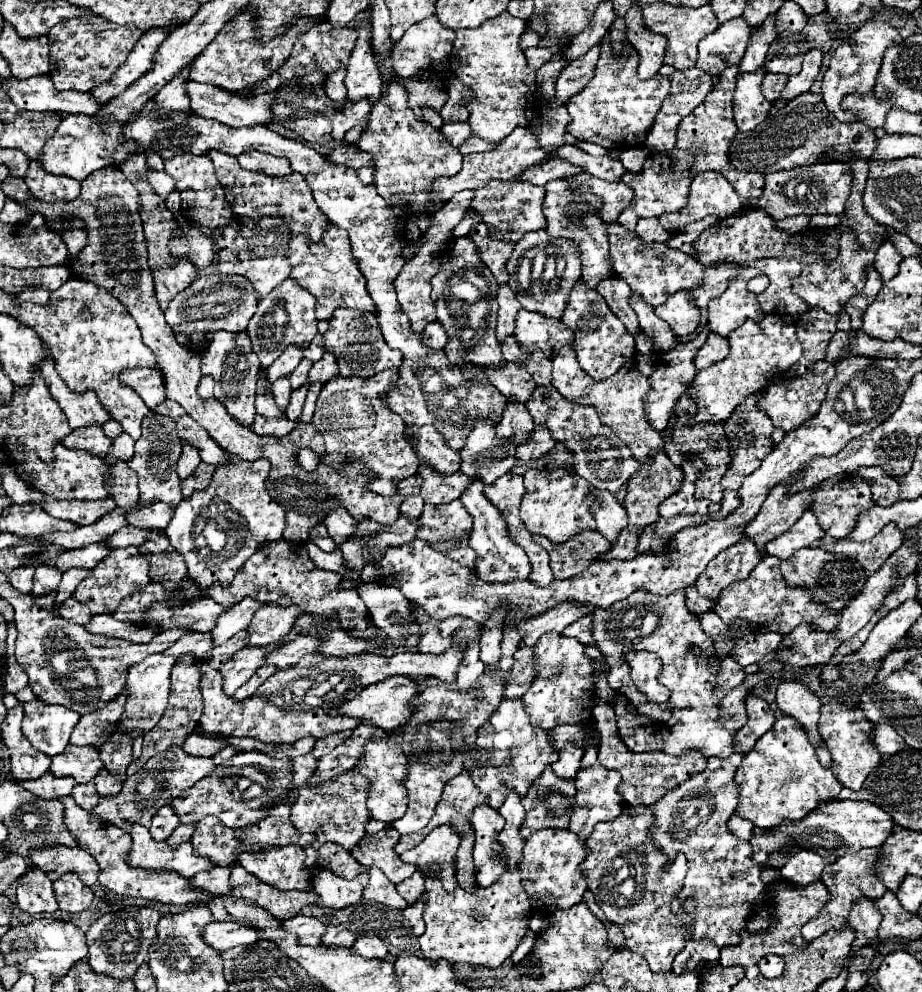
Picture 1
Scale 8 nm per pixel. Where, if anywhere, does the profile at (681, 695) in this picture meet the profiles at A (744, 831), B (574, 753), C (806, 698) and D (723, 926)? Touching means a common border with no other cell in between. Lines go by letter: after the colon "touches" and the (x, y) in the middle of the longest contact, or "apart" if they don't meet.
A: apart
B: apart
C: apart
D: touches (722, 757)

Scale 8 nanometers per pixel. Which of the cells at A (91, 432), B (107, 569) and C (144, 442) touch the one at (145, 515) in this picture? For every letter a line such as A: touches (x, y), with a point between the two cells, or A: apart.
A: apart
B: apart
C: touches (161, 501)

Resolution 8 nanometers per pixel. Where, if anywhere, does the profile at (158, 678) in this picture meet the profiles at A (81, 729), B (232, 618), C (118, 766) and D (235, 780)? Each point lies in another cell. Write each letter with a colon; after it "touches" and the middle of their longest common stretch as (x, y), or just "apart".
A: touches (124, 707)
B: apart
C: touches (125, 731)
D: apart

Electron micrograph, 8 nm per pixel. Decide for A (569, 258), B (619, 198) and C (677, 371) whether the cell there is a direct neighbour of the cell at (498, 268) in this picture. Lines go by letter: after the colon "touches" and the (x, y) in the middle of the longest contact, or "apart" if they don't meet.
A: touches (506, 263)
B: apart
C: apart

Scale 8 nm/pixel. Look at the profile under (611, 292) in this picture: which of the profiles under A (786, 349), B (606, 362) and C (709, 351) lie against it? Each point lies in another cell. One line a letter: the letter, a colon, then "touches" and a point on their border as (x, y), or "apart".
A: apart
B: touches (613, 313)
C: apart

